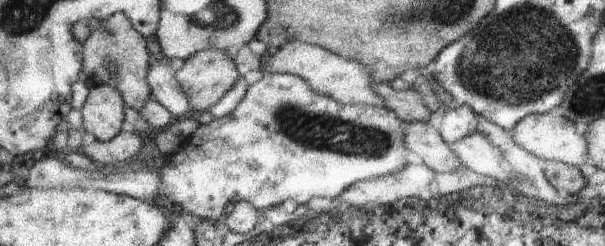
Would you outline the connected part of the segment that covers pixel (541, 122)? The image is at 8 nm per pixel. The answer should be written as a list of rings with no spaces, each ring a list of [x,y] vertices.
[[[539,114],[535,116],[527,116],[513,126],[513,132],[510,132],[513,142],[517,146],[521,146],[528,154],[535,156],[537,159],[544,161],[558,161],[573,167],[588,163],[588,142],[585,142],[582,134],[578,134],[577,125],[561,118],[555,114]]]

